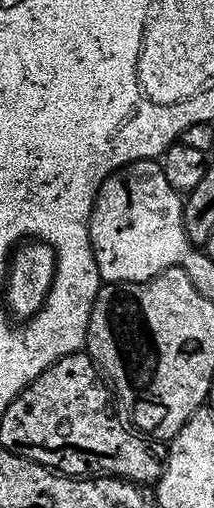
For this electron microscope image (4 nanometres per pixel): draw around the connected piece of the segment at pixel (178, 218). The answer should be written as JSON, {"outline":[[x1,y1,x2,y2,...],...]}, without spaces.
{"outline":[[142,163,128,170,126,181,113,179,99,194,89,227,93,258,102,282,107,285,145,285,176,269,191,250,185,230,185,201,167,183,164,168]]}

